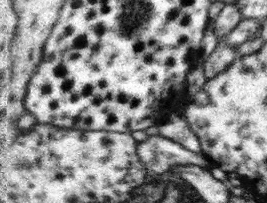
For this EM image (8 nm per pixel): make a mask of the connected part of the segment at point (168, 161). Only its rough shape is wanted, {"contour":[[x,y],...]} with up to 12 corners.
{"contour":[[154,135],[139,142],[149,176],[177,164],[211,168],[204,153]]}

